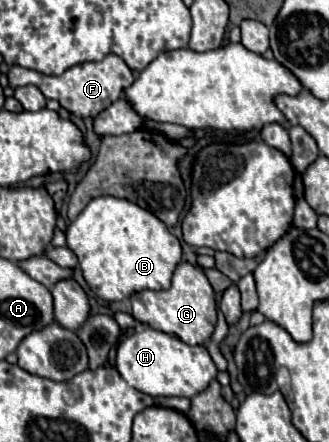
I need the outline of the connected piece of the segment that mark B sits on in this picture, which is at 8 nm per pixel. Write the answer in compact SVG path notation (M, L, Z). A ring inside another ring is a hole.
M114 196L94 198L80 212L80 216L68 226L66 242L68 248L78 256L86 282L104 300L124 300L140 290L168 290L174 268L182 258L182 248L178 238L170 234L170 230L152 212L146 212L144 208L140 208L130 200L122 200Z

